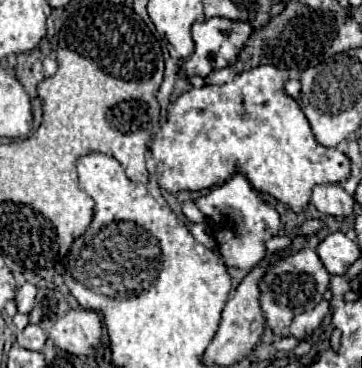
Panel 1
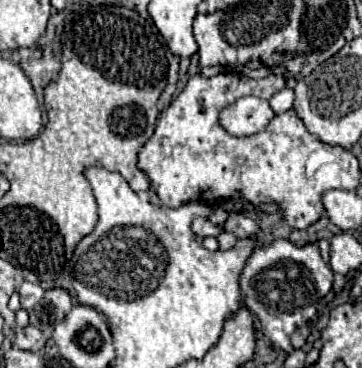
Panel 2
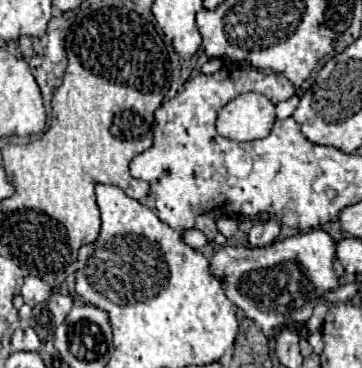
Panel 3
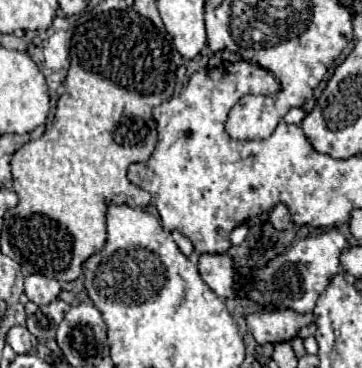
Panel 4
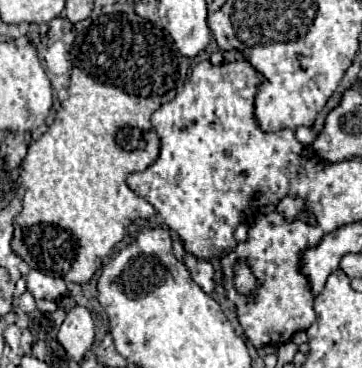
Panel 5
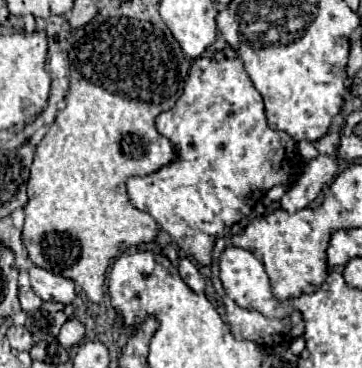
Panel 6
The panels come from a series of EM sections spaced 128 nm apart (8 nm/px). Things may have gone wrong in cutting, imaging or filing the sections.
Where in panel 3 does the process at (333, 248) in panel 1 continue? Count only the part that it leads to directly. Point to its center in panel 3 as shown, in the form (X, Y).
(355, 258)

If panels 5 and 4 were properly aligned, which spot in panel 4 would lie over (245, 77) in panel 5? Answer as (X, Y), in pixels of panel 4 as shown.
(245, 77)

